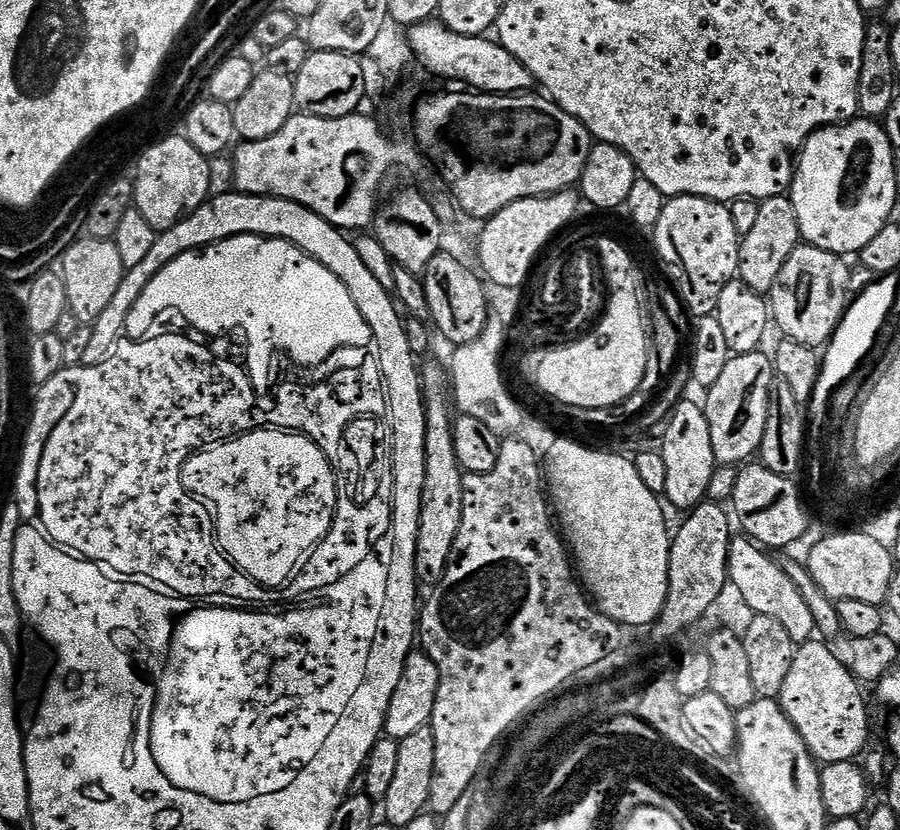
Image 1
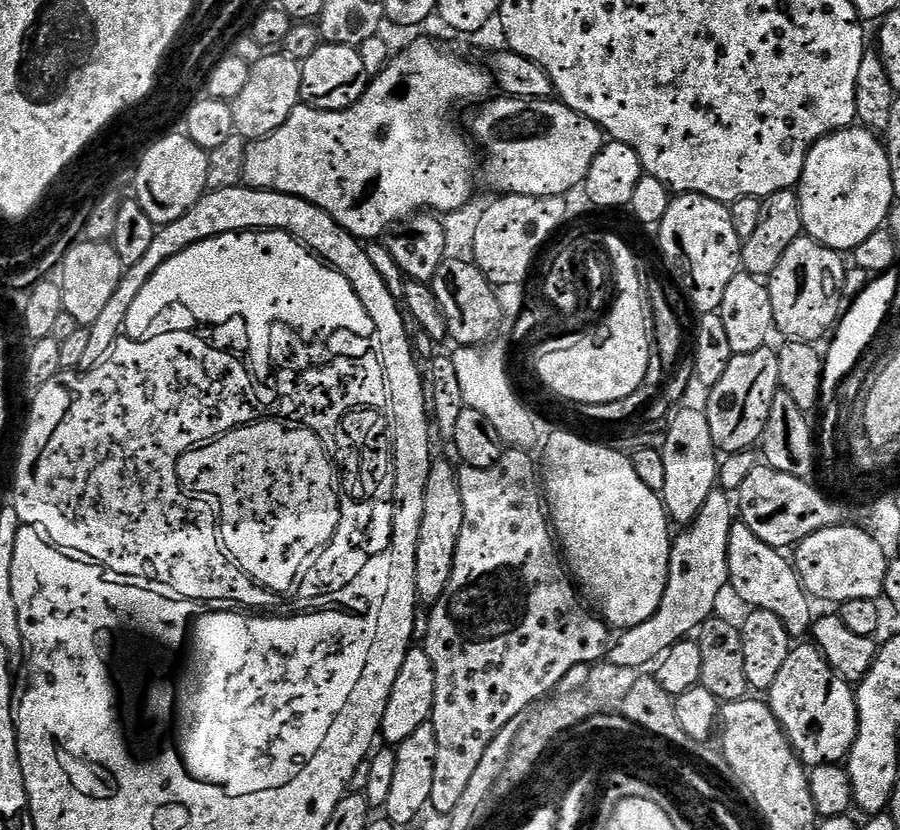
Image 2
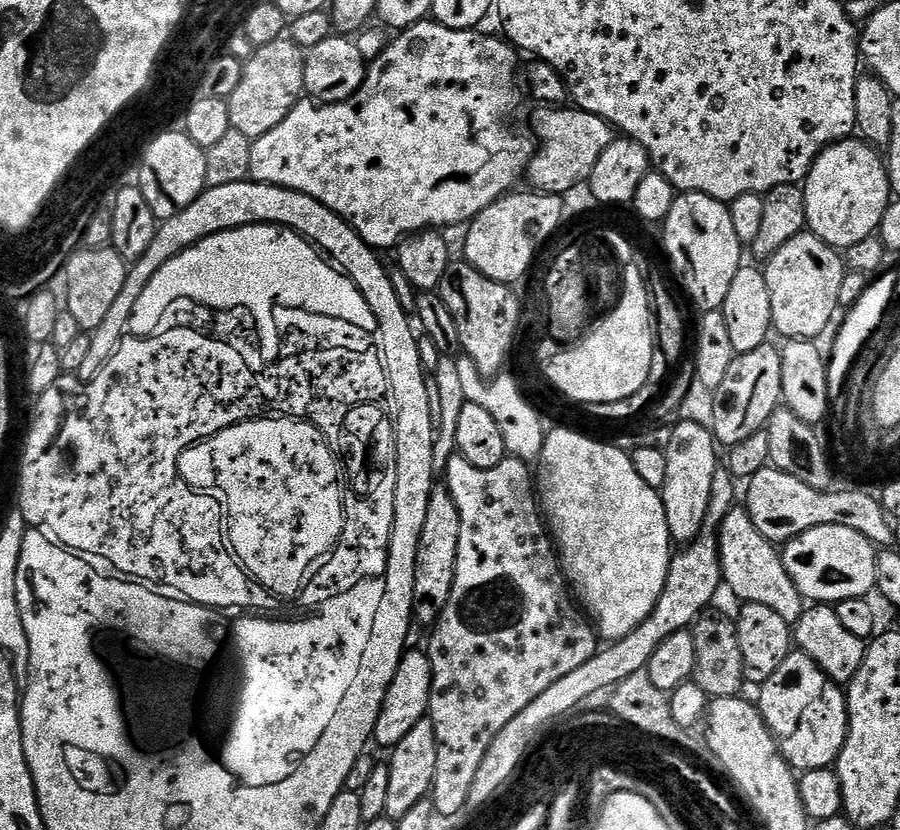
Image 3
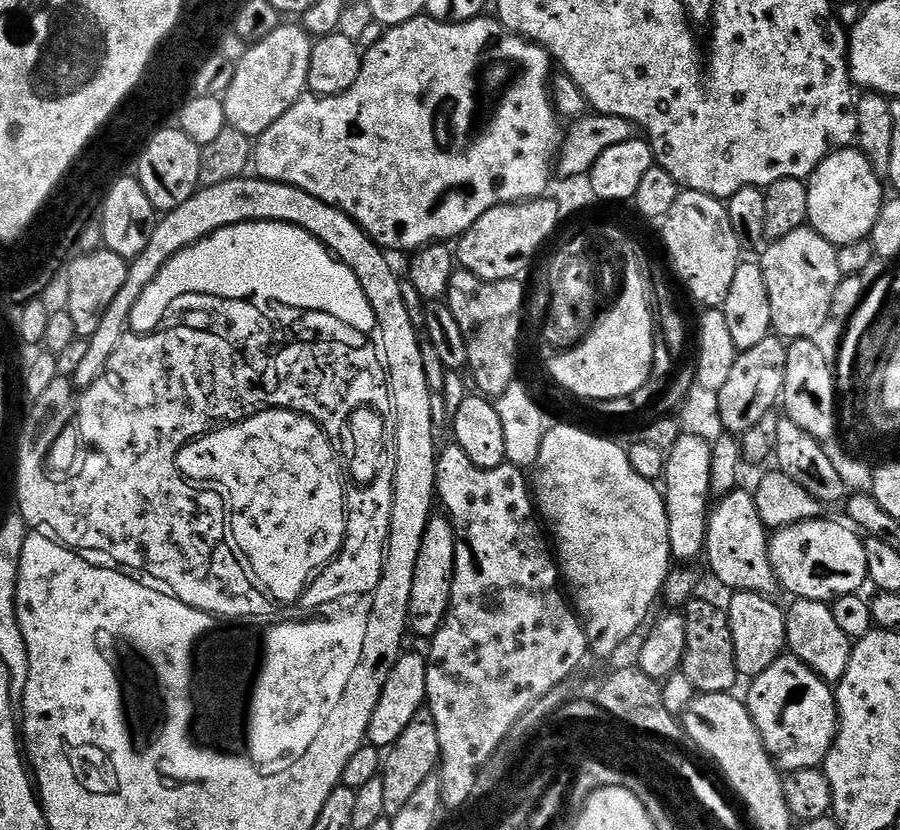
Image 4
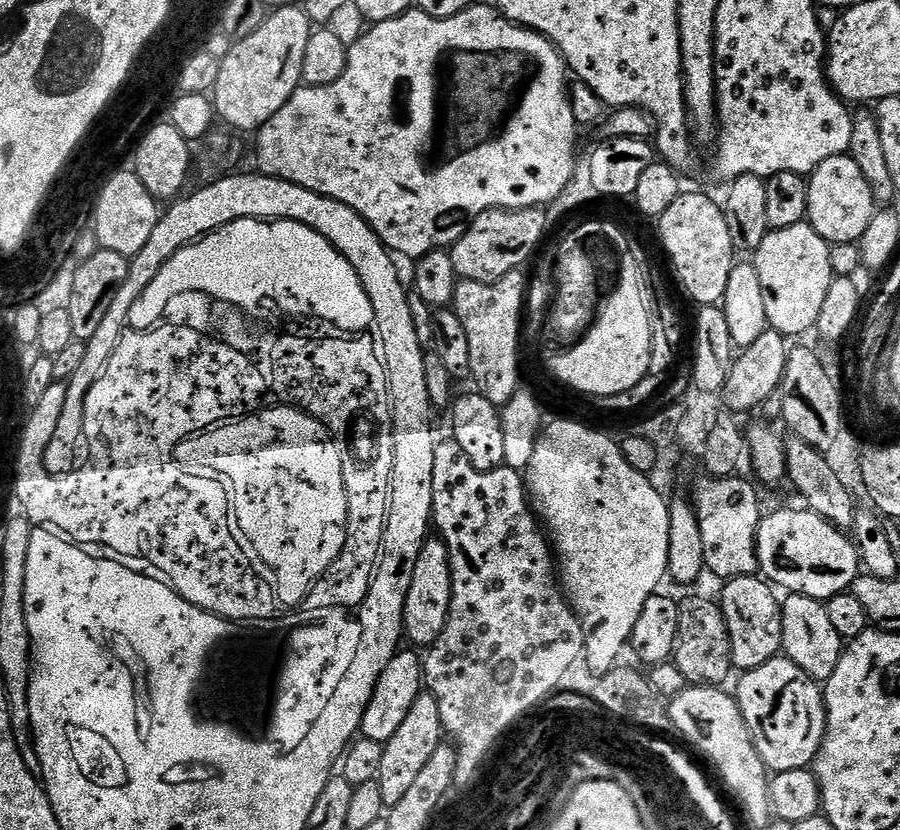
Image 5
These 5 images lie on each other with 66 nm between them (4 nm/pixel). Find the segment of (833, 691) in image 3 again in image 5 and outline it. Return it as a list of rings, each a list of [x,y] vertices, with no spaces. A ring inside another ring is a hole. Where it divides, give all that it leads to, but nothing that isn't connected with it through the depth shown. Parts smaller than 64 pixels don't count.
[[[783,654],[739,678],[734,695],[742,710],[746,730],[750,730],[754,750],[758,750],[769,773],[809,767],[822,746],[828,725],[821,685]]]

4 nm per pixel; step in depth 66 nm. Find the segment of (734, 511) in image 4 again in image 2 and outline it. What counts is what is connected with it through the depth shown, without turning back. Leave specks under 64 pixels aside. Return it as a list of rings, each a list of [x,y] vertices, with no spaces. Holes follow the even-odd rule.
[[[743,522],[733,523],[728,551],[730,592],[733,592],[742,603],[749,604],[747,606],[749,609],[761,608],[774,614],[774,618],[778,618],[778,622],[786,626],[789,636],[804,638],[811,633],[814,623],[814,615],[812,616],[814,600],[804,589],[804,583],[796,573],[795,563],[784,556],[787,555],[781,549],[766,546],[766,542],[762,542],[762,538],[758,538],[758,534],[750,530],[750,526]]]

